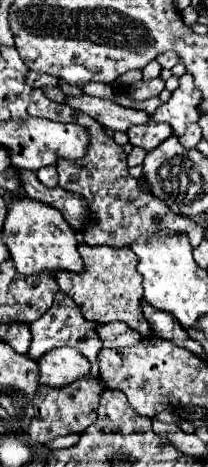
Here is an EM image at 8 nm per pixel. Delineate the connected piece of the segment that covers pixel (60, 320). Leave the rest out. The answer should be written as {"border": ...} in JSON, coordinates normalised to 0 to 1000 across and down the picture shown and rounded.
{"border":[[[279,625],[269,638],[260,638],[260,651],[231,660],[231,668],[202,672],[173,690],[144,694],[144,707],[154,707],[154,741],[135,749],[135,762],[173,771],[173,767],[192,767],[202,758],[221,758],[250,745],[346,741],[346,745],[385,749],[423,767],[442,805],[476,805],[471,754],[490,749],[490,728],[481,728],[462,702],[471,702],[471,694],[413,685],[385,672],[385,660],[346,647],[346,638],[327,638],[317,630]]]}

